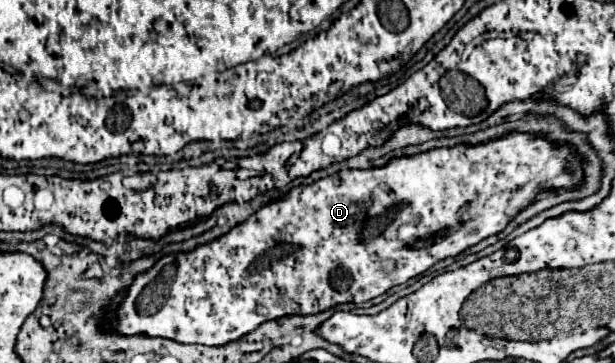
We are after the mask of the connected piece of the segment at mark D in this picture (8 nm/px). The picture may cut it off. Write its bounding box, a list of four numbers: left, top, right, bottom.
[99,131,585,347]

